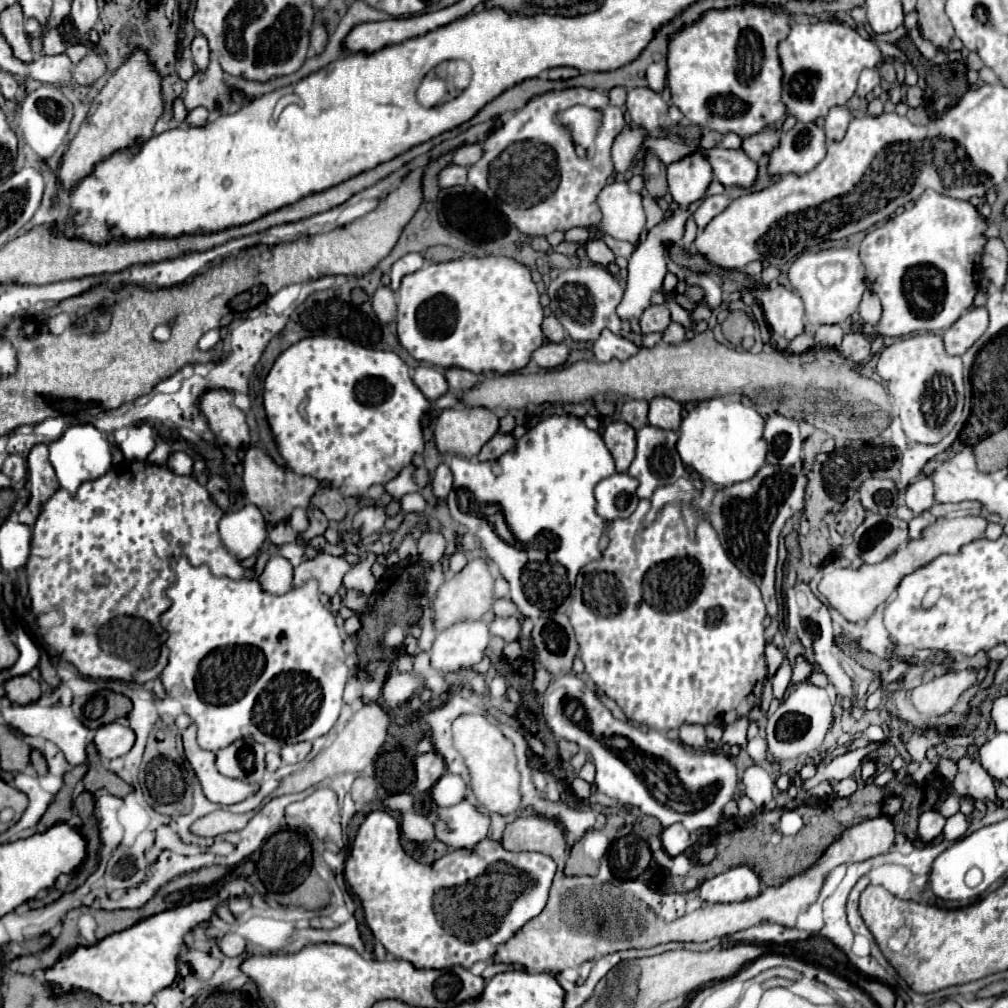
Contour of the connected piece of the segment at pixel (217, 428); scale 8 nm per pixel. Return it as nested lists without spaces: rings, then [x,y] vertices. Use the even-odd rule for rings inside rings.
[[[209,389],[199,397],[199,409],[205,415],[211,431],[227,447],[245,449],[251,443],[245,413],[233,405],[229,389]]]

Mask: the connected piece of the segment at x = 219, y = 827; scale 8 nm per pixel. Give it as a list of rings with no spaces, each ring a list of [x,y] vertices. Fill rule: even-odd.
[[[219,809],[219,811],[207,813],[205,817],[199,817],[191,825],[191,833],[193,835],[199,835],[199,837],[217,837],[221,833],[229,833],[229,831],[243,829],[251,817],[253,817],[253,813],[235,815],[231,811]]]

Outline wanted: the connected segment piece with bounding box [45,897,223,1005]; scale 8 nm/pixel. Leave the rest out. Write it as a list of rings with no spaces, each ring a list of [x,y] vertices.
[[[219,897],[199,899],[189,905],[167,909],[147,917],[133,927],[113,933],[91,947],[77,947],[45,971],[45,981],[55,995],[85,989],[109,1003],[151,1003],[155,993],[169,987],[177,977],[177,955],[185,947],[185,935],[209,921],[223,901]]]

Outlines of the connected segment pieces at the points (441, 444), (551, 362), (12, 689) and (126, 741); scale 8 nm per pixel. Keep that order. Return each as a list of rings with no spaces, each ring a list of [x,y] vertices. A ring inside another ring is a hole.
[[[485,407],[443,409],[435,425],[435,445],[441,453],[475,457],[497,429],[499,419]]]
[[[545,343],[533,353],[533,361],[543,369],[559,367],[567,361],[569,347],[565,343]]]
[[[31,675],[13,677],[5,683],[7,697],[17,705],[29,705],[41,697],[41,685]]]
[[[109,723],[97,729],[93,743],[97,745],[101,757],[115,759],[125,755],[133,747],[135,733],[131,731],[131,727],[125,727],[121,723]]]

